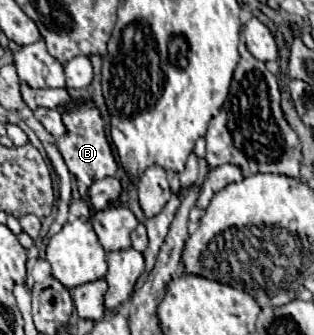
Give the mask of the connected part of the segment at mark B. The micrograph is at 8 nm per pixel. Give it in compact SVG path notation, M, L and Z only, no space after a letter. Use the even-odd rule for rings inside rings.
M83 103L79 109L63 113L63 123L67 127L67 135L59 139L59 153L63 155L69 171L77 177L77 187L79 187L81 197L85 197L85 193L93 181L103 179L107 175L115 175L117 161L113 157L111 145L107 143L103 119L101 119L99 111L93 107L93 103Z

